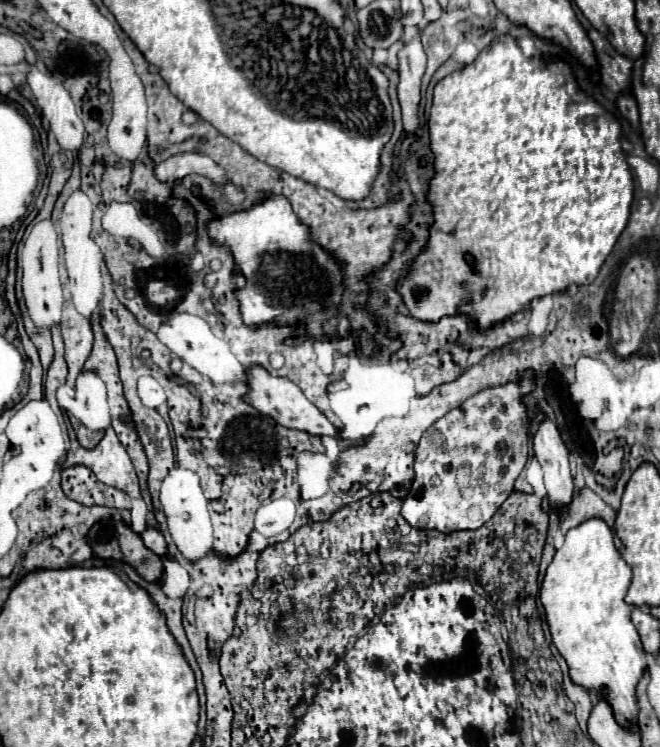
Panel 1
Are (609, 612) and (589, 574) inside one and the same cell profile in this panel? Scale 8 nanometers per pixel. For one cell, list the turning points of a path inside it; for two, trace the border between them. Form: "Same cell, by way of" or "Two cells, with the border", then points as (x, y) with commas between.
Same cell, by way of (603, 610)

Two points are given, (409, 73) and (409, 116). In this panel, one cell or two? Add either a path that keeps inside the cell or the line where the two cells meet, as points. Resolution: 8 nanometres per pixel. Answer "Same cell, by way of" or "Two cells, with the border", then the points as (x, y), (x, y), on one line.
Same cell, by way of (410, 95)

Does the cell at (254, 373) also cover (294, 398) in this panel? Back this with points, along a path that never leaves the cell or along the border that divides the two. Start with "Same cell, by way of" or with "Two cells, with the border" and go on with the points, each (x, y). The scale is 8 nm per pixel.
Same cell, by way of (274, 388)

